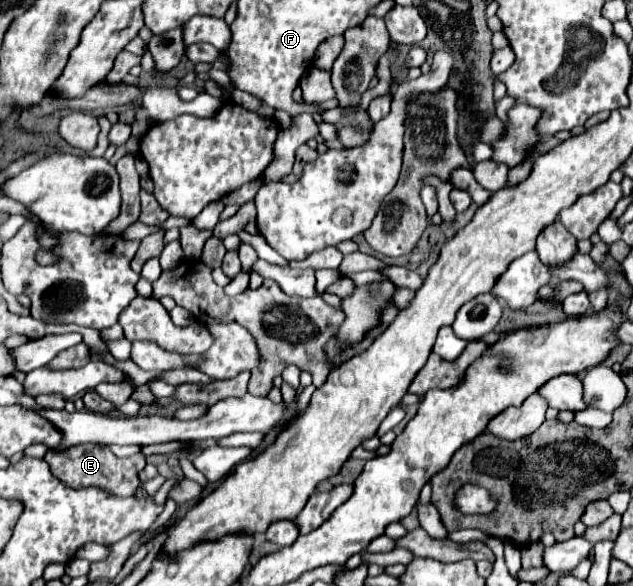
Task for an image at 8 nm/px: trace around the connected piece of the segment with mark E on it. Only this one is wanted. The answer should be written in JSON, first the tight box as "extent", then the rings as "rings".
{"extent":[44,442,146,496],"rings":[[[90,442],[70,446],[66,450],[48,448],[44,460],[48,462],[52,474],[64,486],[70,486],[74,490],[80,490],[80,488],[86,488],[86,486],[96,486],[96,488],[102,488],[102,490],[114,494],[114,496],[132,496],[134,486],[140,484],[138,472],[144,470],[144,466],[146,466],[146,458],[142,454],[130,456],[130,458],[116,458],[110,448],[106,448],[102,444],[90,444]]]}

